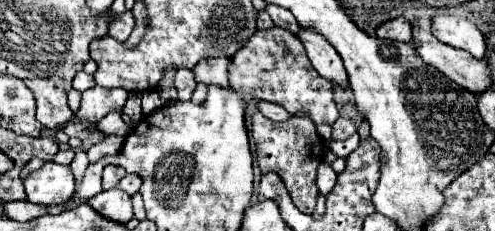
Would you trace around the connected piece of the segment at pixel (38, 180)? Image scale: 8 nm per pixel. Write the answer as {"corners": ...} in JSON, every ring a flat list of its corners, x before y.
{"corners":[[54,161,44,163,38,171,24,179,26,195,30,203,38,205,60,205,66,203,74,193,74,175,68,165]]}

